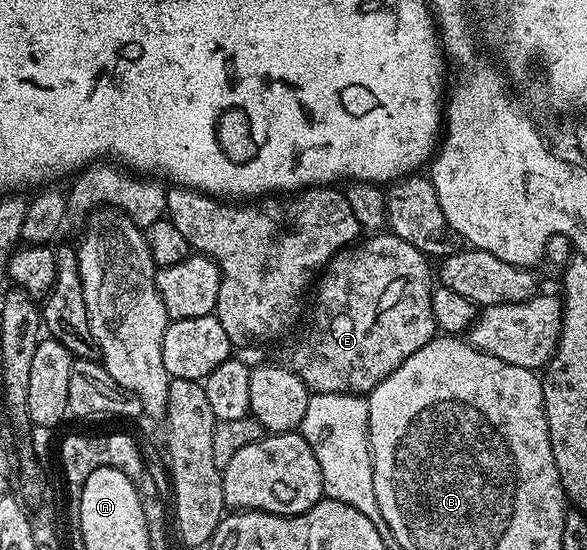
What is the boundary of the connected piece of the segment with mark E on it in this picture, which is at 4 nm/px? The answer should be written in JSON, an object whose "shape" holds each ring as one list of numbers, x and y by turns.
{"shape":[[373,234,365,239,335,253,320,273,320,276,322,275,321,285,317,288,317,305,313,308,313,321,309,324,309,337,294,350,293,361,291,361,293,371,299,374,299,378,307,385,310,393,352,392,354,394,368,394,375,386,379,386,379,382,383,382,383,378,390,376,404,360,411,358,411,354,415,354,415,350,427,346,427,342,438,335,439,329,435,322,435,314,431,314,431,294,435,287,435,272,434,269,433,272,429,269,430,257,415,246,411,246,411,242,403,242,403,238,392,234]]}

